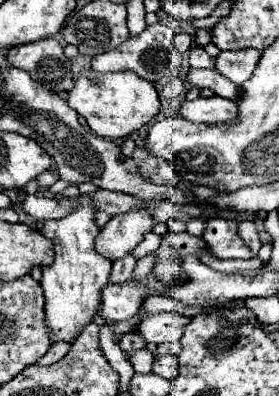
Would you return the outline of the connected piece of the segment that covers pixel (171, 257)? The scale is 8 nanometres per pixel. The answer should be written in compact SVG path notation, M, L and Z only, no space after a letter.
M165 233L161 247L155 251L153 277L165 287L189 281L189 275L181 271L181 263L189 255L199 257L199 251L207 251L207 245L201 237L197 239L189 233Z

